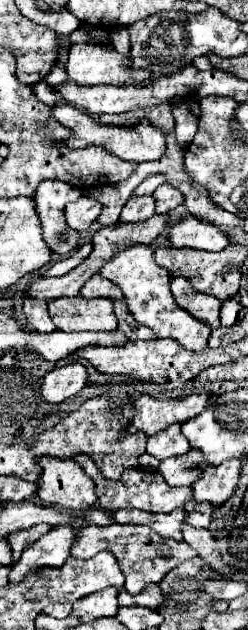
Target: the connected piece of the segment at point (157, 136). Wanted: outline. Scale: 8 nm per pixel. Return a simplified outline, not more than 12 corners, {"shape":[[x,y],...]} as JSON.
{"shape":[[71,104],[53,118],[71,130],[67,148],[103,146],[127,162],[157,160],[165,136],[147,120],[135,128],[95,122]]}

